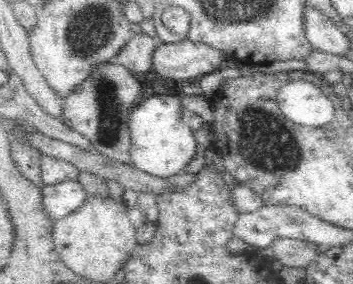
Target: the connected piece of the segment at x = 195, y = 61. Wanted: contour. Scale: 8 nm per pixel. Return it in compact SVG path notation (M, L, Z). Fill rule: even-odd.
M188 38L157 47L153 55L153 66L162 77L178 82L217 72L227 60L227 55L216 45Z

